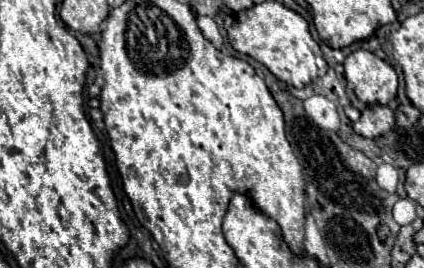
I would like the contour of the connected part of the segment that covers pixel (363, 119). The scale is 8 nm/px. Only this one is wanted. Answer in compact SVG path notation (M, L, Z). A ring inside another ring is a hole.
M368 106L362 110L358 122L354 122L354 132L364 138L378 138L388 130L394 130L396 114L388 106Z

